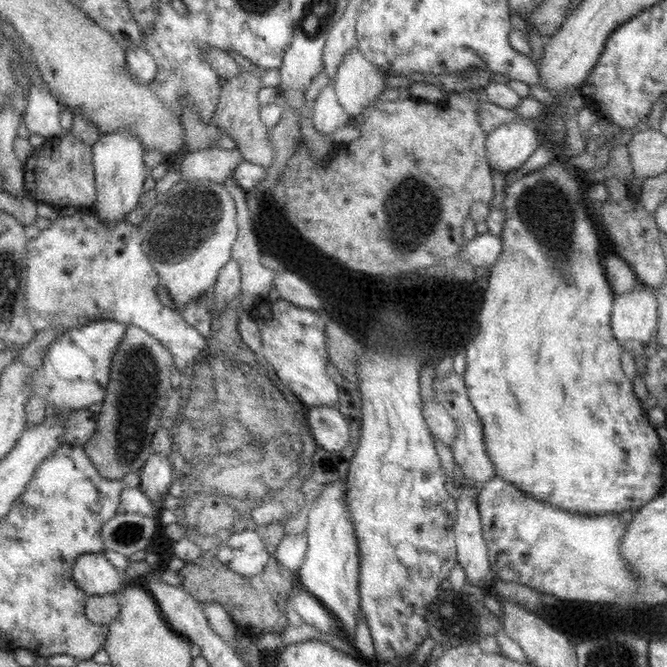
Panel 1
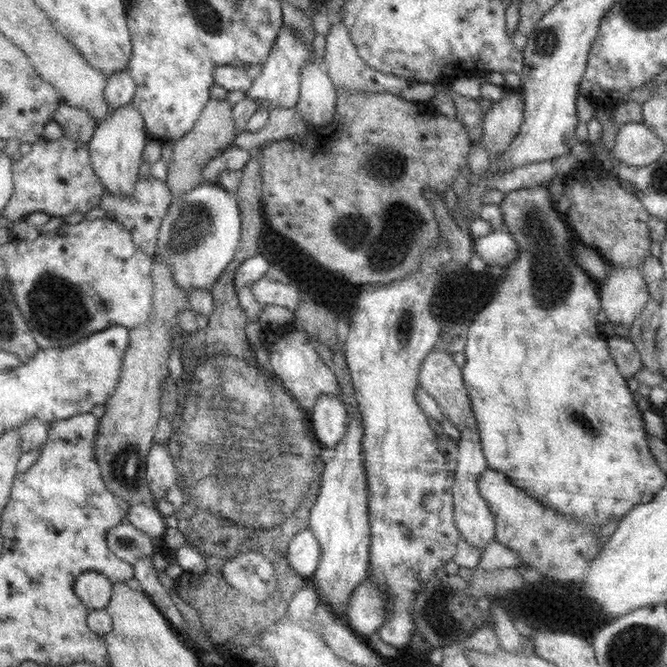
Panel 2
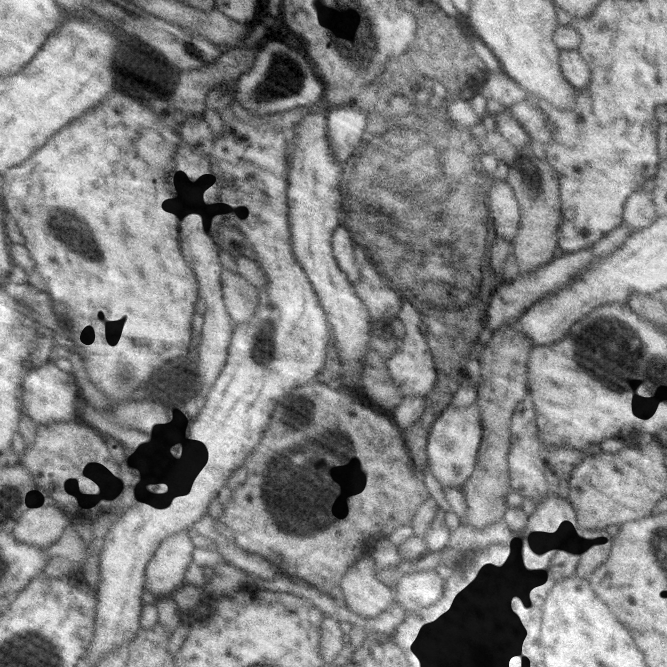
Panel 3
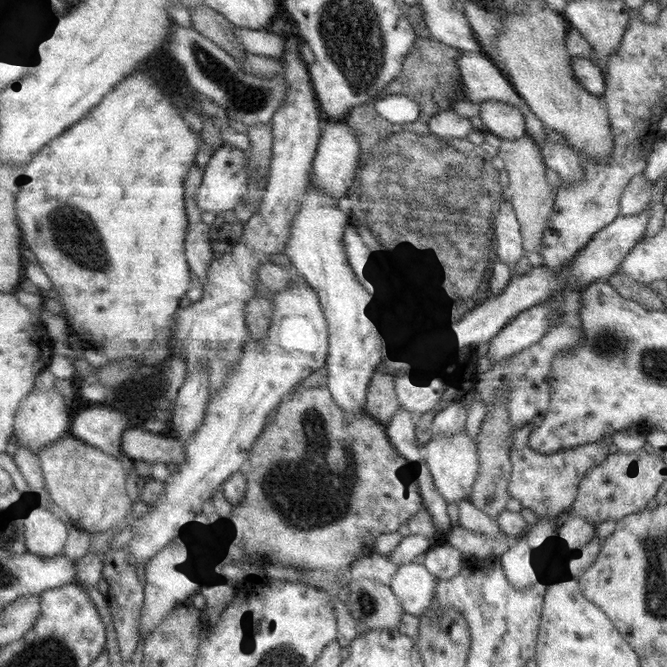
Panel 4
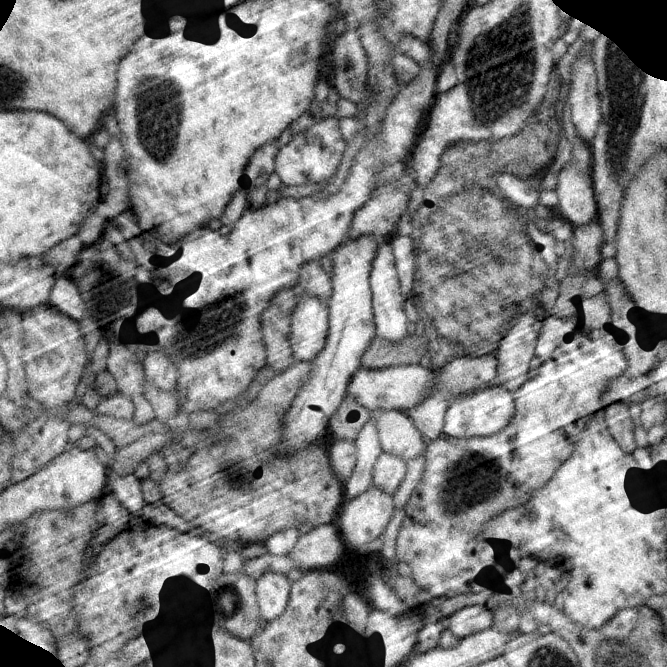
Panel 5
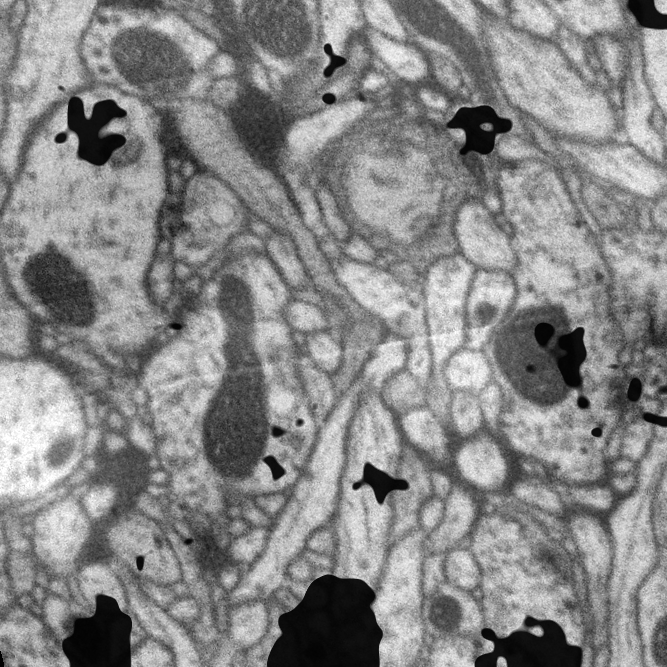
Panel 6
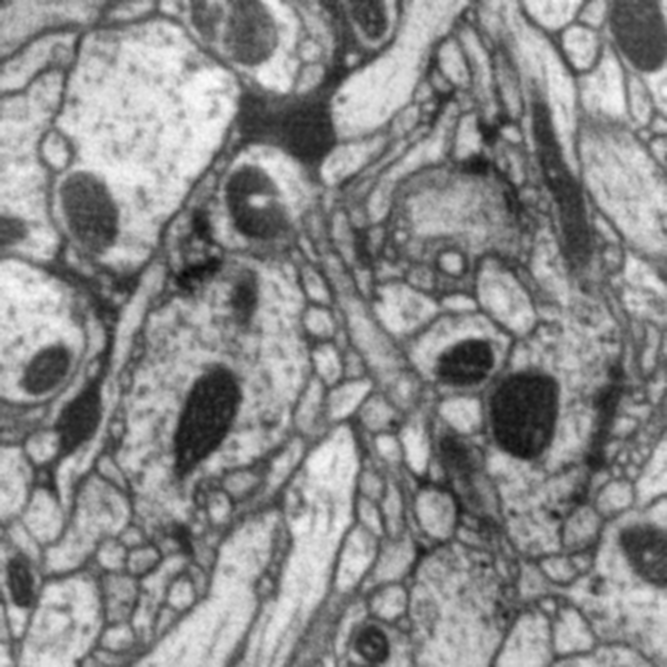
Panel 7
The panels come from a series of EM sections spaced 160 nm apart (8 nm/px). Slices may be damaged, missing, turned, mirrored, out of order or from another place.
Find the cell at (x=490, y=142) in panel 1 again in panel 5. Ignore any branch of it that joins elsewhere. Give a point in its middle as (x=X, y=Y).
(x=77, y=476)

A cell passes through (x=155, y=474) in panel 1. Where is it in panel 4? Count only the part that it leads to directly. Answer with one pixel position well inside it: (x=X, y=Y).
(x=509, y=246)

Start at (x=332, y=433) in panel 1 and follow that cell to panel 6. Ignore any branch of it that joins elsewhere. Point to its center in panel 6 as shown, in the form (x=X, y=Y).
(x=381, y=293)

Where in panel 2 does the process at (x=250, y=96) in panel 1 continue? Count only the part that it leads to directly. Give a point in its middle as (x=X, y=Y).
(x=214, y=130)

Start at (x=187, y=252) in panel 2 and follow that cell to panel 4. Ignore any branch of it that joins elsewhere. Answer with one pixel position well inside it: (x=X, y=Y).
(x=451, y=457)

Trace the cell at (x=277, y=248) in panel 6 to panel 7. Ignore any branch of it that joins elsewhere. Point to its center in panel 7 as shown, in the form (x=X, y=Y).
(x=316, y=286)

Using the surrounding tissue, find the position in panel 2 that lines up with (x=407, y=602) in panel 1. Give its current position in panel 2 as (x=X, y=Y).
(x=411, y=602)

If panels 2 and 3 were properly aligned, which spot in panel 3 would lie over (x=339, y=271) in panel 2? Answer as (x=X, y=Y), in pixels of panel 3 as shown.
(x=329, y=396)

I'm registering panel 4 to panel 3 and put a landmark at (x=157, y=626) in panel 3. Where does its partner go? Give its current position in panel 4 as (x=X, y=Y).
(x=161, y=631)

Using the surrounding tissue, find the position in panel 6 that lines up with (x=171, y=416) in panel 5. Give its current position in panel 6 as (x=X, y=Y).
(x=271, y=505)

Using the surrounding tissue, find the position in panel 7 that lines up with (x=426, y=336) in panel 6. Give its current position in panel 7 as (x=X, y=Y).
(x=422, y=360)

